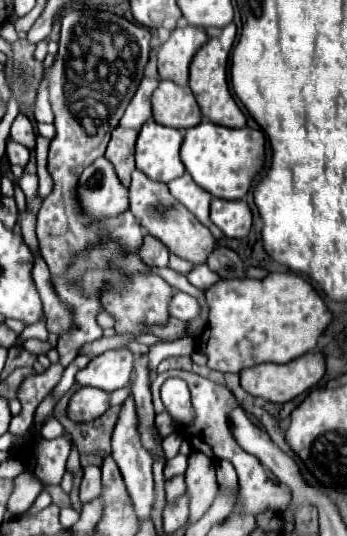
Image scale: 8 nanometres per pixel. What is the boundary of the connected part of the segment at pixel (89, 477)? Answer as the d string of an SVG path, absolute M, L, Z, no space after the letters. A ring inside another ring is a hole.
M87 466L85 468L85 474L83 474L83 482L81 482L81 492L79 492L79 498L81 498L81 504L87 504L95 498L101 496L101 470L97 466Z

